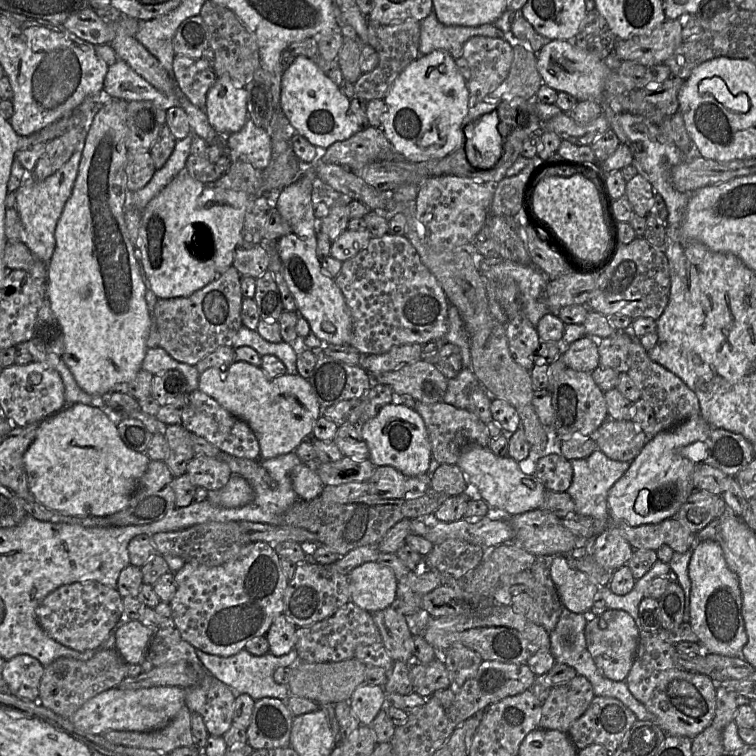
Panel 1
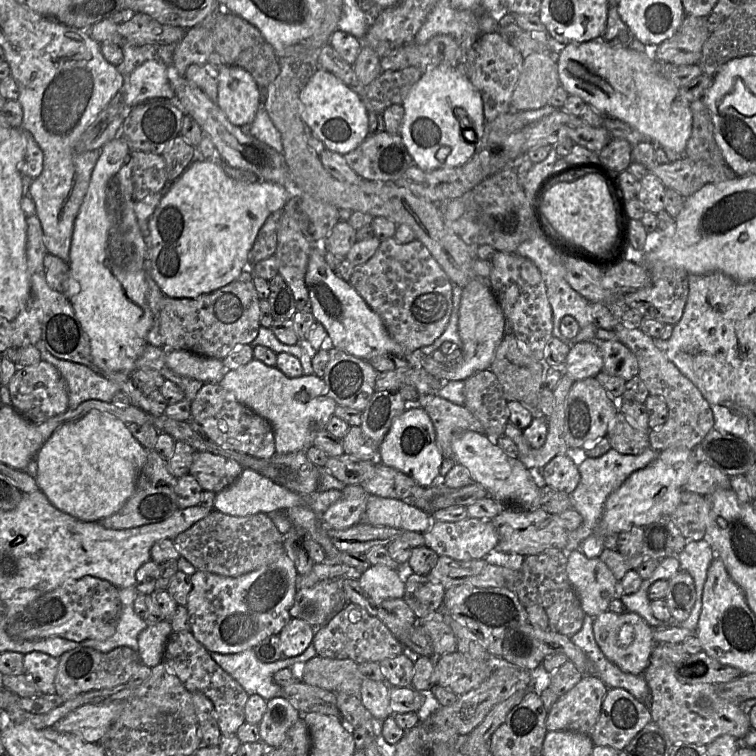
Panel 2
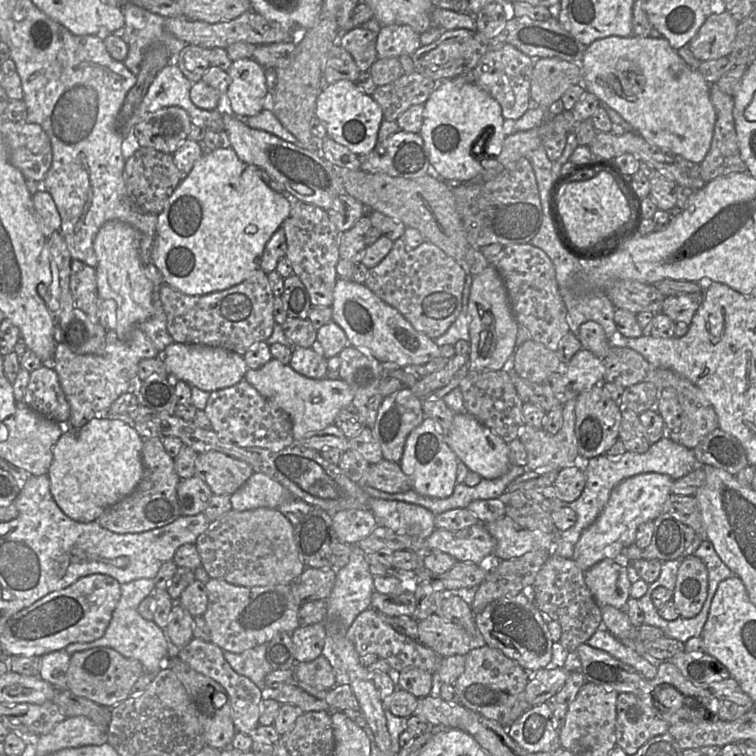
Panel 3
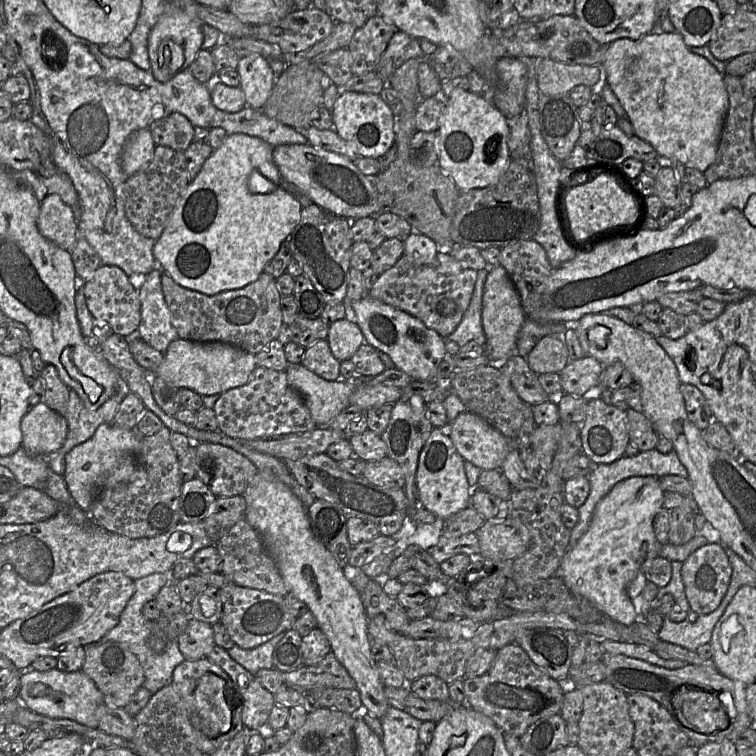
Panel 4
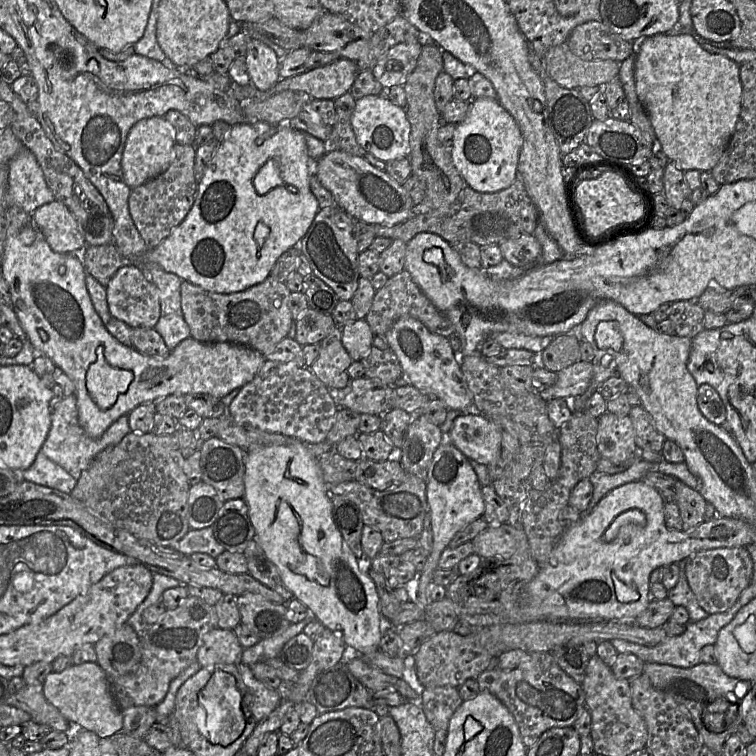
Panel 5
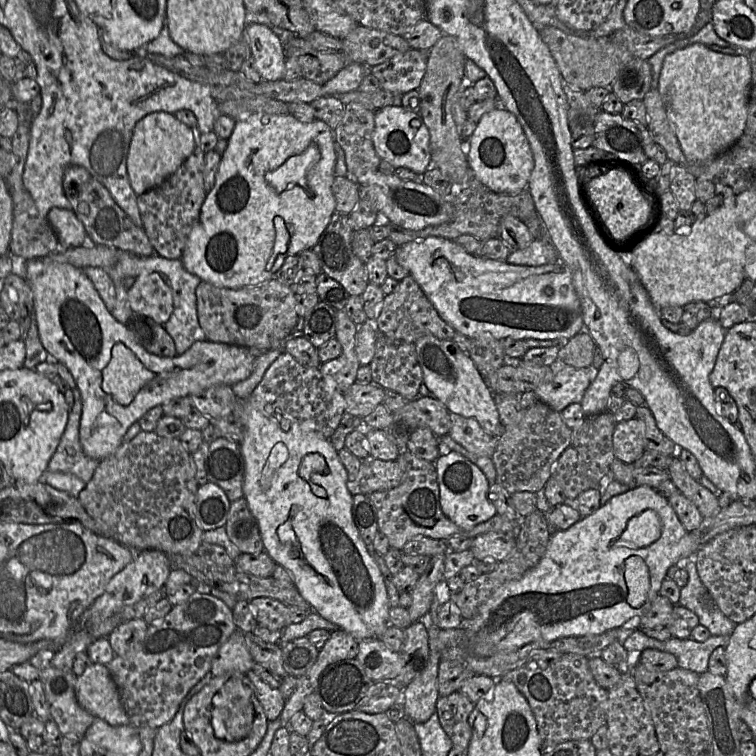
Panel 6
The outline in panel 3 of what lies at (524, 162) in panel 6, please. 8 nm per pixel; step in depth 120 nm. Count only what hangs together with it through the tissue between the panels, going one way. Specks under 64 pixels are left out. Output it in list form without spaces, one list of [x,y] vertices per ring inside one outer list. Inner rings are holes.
[[[454,79],[437,82],[437,88],[424,103],[423,124],[419,135],[424,141],[429,162],[444,181],[468,182],[484,170],[475,160],[481,141],[487,135],[494,137],[494,129],[501,129],[501,150],[507,137],[503,129],[505,118],[499,103],[473,83]]]

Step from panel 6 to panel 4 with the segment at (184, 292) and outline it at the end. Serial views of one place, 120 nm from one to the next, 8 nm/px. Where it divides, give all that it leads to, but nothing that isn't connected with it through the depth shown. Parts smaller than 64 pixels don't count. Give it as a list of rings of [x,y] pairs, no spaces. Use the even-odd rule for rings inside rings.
[[[156,268],[142,277],[142,286],[139,288],[141,321],[137,334],[152,348],[164,353],[169,344],[179,337],[171,323],[171,312],[164,298],[161,275],[161,268]]]

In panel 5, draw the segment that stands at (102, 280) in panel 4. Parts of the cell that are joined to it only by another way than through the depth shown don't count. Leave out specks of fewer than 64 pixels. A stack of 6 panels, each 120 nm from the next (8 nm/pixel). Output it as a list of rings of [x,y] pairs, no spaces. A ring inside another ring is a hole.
[[[135,264],[120,267],[105,288],[112,317],[132,328],[155,327],[161,313],[159,292],[156,286],[147,279],[142,267]]]

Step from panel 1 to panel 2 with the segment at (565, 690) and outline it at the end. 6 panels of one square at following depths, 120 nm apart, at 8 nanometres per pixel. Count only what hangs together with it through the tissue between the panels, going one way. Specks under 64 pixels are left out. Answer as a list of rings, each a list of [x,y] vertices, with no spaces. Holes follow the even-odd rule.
[[[583,675],[581,681],[560,696],[548,711],[548,732],[573,731],[589,735],[601,713],[609,688],[595,675]]]

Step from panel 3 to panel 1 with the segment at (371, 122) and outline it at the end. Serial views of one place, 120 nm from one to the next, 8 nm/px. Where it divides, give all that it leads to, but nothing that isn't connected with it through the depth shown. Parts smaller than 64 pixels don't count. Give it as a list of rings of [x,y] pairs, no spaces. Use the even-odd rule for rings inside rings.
[[[295,57],[283,72],[282,110],[296,133],[304,136],[317,148],[326,149],[335,142],[347,140],[362,128],[350,108],[350,103],[351,99],[310,58]]]

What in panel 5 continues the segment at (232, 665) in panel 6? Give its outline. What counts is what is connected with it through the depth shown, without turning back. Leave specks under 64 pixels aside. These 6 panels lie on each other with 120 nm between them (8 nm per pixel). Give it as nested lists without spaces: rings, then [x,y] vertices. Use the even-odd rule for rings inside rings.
[[[215,628],[205,635],[197,653],[197,662],[202,668],[218,664],[238,665],[243,650],[232,630]]]

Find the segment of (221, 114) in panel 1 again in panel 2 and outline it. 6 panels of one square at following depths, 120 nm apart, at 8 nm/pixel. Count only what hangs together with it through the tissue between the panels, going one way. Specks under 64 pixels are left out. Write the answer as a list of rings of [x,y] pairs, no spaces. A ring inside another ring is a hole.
[[[224,65],[219,70],[216,104],[232,124],[249,124],[261,105],[260,87],[245,69]]]

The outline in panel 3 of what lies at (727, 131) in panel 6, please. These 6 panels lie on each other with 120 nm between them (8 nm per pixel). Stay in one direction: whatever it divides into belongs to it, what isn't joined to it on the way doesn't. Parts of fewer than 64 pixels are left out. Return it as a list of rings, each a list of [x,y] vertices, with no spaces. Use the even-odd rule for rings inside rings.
[[[665,38],[599,39],[587,46],[580,65],[586,91],[618,112],[646,141],[698,165],[704,160],[716,122],[710,84],[686,64]]]

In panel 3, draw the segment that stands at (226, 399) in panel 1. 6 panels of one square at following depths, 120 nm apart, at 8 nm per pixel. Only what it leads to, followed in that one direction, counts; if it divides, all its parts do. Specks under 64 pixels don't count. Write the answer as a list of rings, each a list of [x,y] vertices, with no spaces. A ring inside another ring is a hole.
[[[275,359],[270,360],[259,369],[248,369],[244,380],[289,416],[295,441],[334,424],[339,411],[351,405],[354,397],[351,387],[340,379],[310,379]]]

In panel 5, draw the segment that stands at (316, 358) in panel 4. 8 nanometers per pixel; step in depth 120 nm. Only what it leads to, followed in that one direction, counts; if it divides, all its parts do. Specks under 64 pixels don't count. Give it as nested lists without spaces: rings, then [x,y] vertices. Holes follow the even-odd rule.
[[[335,326],[319,343],[319,355],[309,369],[330,390],[345,389],[350,382],[348,367],[353,360],[344,348],[341,326]]]

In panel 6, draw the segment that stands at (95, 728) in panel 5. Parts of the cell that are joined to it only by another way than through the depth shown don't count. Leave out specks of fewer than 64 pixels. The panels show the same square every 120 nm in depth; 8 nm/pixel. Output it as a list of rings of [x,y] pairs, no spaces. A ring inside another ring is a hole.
[[[93,663],[77,677],[76,697],[80,706],[111,726],[130,724],[119,691],[106,665]]]

